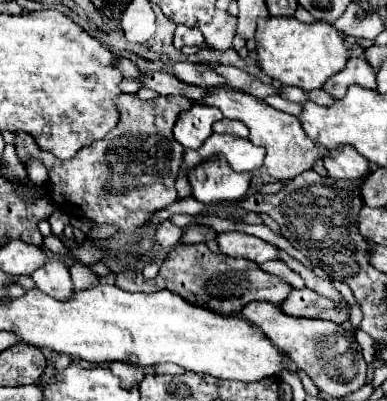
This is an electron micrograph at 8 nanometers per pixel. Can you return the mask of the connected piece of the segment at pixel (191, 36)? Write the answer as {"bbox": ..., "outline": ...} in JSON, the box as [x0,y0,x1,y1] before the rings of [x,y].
{"bbox":[174,25,206,49],"outline":[[[178,25],[176,33],[174,33],[174,47],[180,49],[184,45],[196,45],[196,47],[206,47],[204,45],[204,37],[200,31],[190,29],[186,25]]]}

